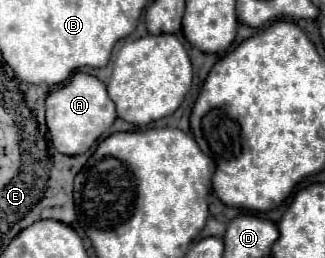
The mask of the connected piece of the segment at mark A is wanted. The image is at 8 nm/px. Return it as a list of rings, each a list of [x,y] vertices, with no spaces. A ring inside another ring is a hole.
[[[74,74],[62,88],[56,88],[46,98],[46,124],[52,144],[60,154],[84,154],[116,120],[114,102],[106,94],[106,84],[90,74]]]

